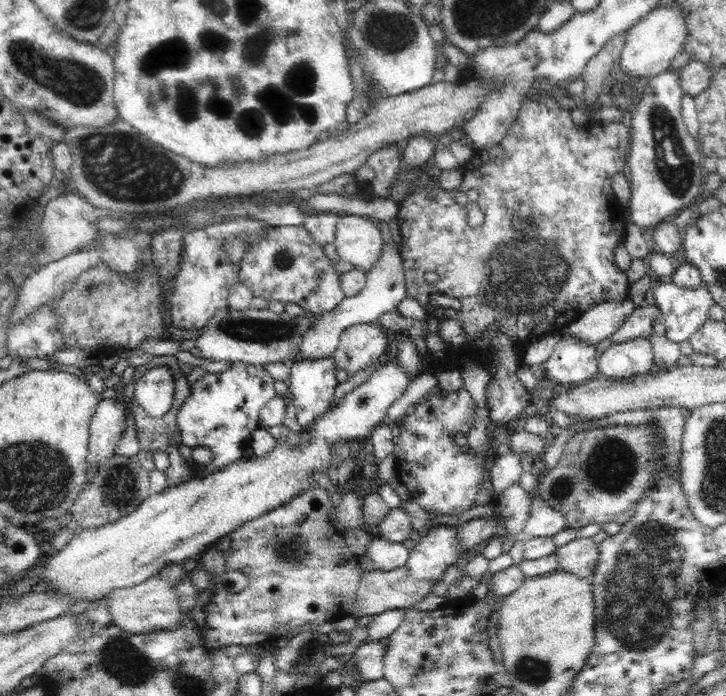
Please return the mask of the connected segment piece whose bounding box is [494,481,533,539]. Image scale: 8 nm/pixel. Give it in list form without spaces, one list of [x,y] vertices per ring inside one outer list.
[[[518,481],[496,496],[494,505],[503,518],[502,523],[506,525],[507,532],[516,535],[517,539],[522,538],[532,501],[530,493]]]

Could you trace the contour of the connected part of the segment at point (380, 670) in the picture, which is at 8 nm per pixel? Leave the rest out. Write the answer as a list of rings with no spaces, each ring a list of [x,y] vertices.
[[[389,639],[365,640],[355,650],[353,660],[361,673],[361,680],[380,680],[384,674],[384,654]]]

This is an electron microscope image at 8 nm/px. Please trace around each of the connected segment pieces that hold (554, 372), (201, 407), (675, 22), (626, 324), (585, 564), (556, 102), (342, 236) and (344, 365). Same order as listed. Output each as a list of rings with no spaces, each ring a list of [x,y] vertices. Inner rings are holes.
[[[562,335],[543,364],[546,377],[555,384],[582,385],[599,373],[596,345],[584,343],[572,335]]]
[[[240,361],[233,362],[225,372],[206,373],[194,382],[190,397],[177,410],[180,444],[191,448],[206,446],[214,456],[209,464],[193,467],[190,476],[182,481],[211,475],[245,456],[240,448],[252,444],[252,434],[259,426],[260,410],[277,396],[274,384],[274,378],[264,369],[264,365],[244,364]]]
[[[669,3],[651,10],[642,20],[629,28],[625,35],[626,43],[615,65],[616,70],[650,80],[664,72],[672,64],[676,54],[682,52],[688,29],[684,13],[678,9],[678,3]]]
[[[652,300],[642,306],[636,308],[631,316],[624,321],[618,330],[611,336],[612,343],[626,342],[635,338],[649,338],[653,334],[653,324],[659,320],[661,311]]]
[[[580,534],[575,540],[558,547],[559,568],[577,577],[592,577],[599,561],[599,544]]]
[[[539,88],[538,89],[538,100],[533,100],[526,95],[522,104],[520,104],[520,110],[512,123],[504,140],[498,144],[498,146],[478,149],[475,151],[472,159],[469,159],[462,166],[462,182],[461,184],[453,189],[446,190],[440,183],[438,183],[438,167],[432,162],[426,164],[424,168],[418,169],[405,169],[400,168],[400,172],[397,174],[396,182],[407,183],[407,184],[416,184],[418,178],[422,176],[430,176],[432,178],[432,184],[428,187],[420,187],[419,189],[412,189],[400,202],[398,203],[398,212],[395,216],[397,224],[402,231],[402,253],[401,258],[403,259],[403,268],[405,271],[405,280],[406,280],[406,291],[407,296],[414,298],[422,308],[426,308],[426,313],[430,315],[431,318],[452,318],[461,322],[461,326],[465,331],[466,342],[460,347],[453,349],[450,346],[445,348],[445,357],[440,359],[440,357],[433,357],[435,368],[433,369],[432,375],[436,375],[440,368],[454,368],[460,371],[460,366],[457,366],[457,363],[453,363],[454,358],[472,358],[475,363],[482,364],[486,367],[486,364],[489,364],[494,355],[499,356],[499,365],[496,368],[496,372],[492,374],[492,382],[487,386],[487,392],[485,401],[487,401],[487,406],[491,408],[488,410],[488,415],[490,423],[494,423],[499,426],[501,424],[506,424],[510,420],[515,420],[520,416],[522,410],[530,404],[530,395],[529,392],[517,378],[517,369],[519,365],[524,365],[523,362],[523,352],[526,345],[530,341],[536,340],[538,337],[544,334],[556,334],[560,332],[565,326],[570,324],[572,321],[576,321],[584,312],[587,312],[593,306],[604,304],[604,302],[622,302],[629,296],[629,287],[627,275],[622,273],[622,271],[616,265],[614,259],[614,249],[623,243],[623,237],[626,229],[626,220],[624,218],[624,209],[621,202],[616,198],[616,194],[612,190],[611,178],[614,174],[618,172],[623,172],[626,170],[627,155],[630,148],[630,126],[627,121],[608,121],[608,122],[596,122],[591,121],[591,124],[587,124],[580,129],[572,123],[572,117],[570,116],[570,110],[562,107],[559,92],[553,92],[549,88]],[[474,168],[479,175],[470,176],[470,169]],[[474,199],[474,204],[478,204],[478,208],[482,210],[484,214],[484,222],[478,228],[473,228],[468,223],[468,202]],[[514,217],[520,217],[522,221],[528,221],[530,225],[537,226],[538,230],[532,229],[523,229],[514,230],[512,229],[512,219]],[[432,294],[442,294],[448,297],[460,299],[462,302],[462,307],[460,310],[453,310],[452,308],[446,309],[436,309],[430,304],[430,296]],[[498,322],[500,327],[499,335],[496,335],[493,341],[487,346],[485,353],[482,354],[478,351],[477,343],[480,336],[482,336],[482,331],[485,326],[490,323]]]
[[[340,215],[334,244],[342,261],[366,273],[379,262],[385,250],[380,230],[368,217],[356,215]]]
[[[376,321],[348,327],[342,331],[333,354],[336,364],[351,378],[360,374],[360,370],[364,370],[368,365],[376,369],[386,354],[390,337]]]

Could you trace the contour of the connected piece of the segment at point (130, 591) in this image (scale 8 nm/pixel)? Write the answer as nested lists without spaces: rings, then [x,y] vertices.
[[[157,574],[147,578],[142,584],[110,591],[106,596],[106,602],[112,622],[130,634],[168,631],[175,629],[184,619],[175,589],[168,580],[160,578]]]

